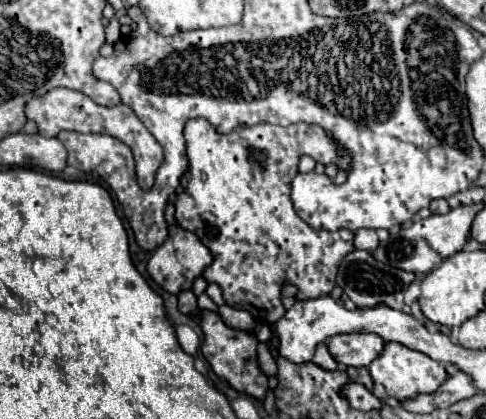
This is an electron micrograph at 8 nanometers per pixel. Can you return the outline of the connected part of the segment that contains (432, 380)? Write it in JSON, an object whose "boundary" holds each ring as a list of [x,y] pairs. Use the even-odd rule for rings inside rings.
{"boundary":[[[388,342],[382,350],[382,354],[368,366],[370,376],[376,384],[382,384],[386,388],[386,394],[396,398],[396,400],[406,400],[406,398],[416,398],[418,394],[432,394],[446,378],[444,364],[432,360],[430,356],[410,350],[404,344]]]}

